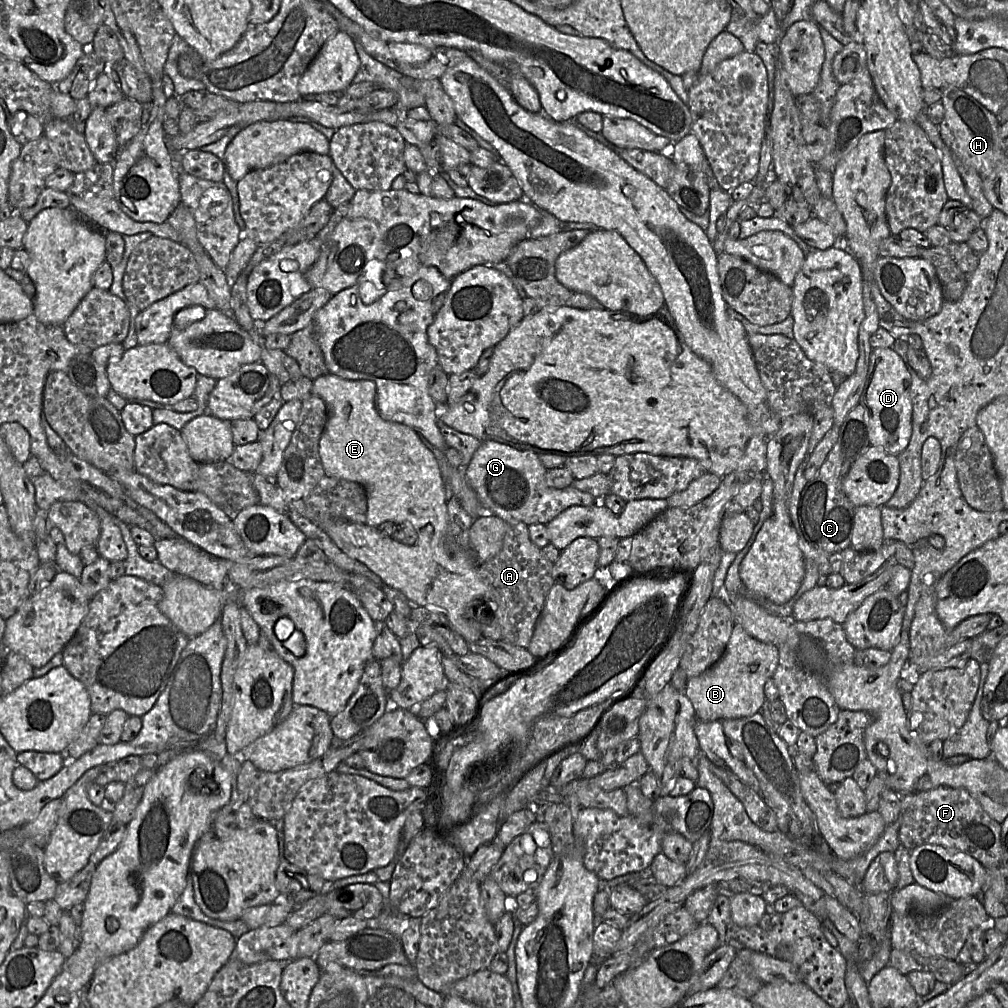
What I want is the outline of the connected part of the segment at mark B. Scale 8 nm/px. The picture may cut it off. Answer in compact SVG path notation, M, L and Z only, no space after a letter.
M735 624L719 661L687 681L684 693L694 707L697 720L722 721L748 717L760 712L765 702L764 685L772 678L778 662L776 646L753 638L742 626Z

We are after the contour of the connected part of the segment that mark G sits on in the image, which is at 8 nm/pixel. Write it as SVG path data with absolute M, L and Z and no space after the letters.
M494 441L481 442L464 472L484 511L507 523L547 524L570 506L592 506L601 500L571 485L563 489L549 487L545 480L547 469L539 454Z

